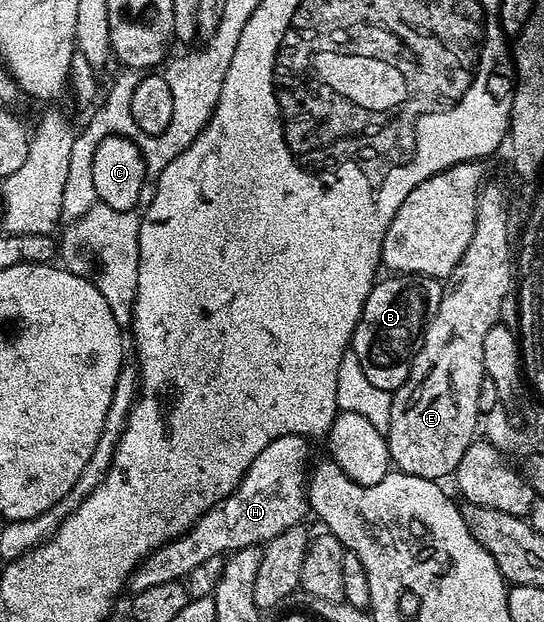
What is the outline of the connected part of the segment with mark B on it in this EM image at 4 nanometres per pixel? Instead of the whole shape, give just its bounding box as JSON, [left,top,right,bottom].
[350,273,444,393]

